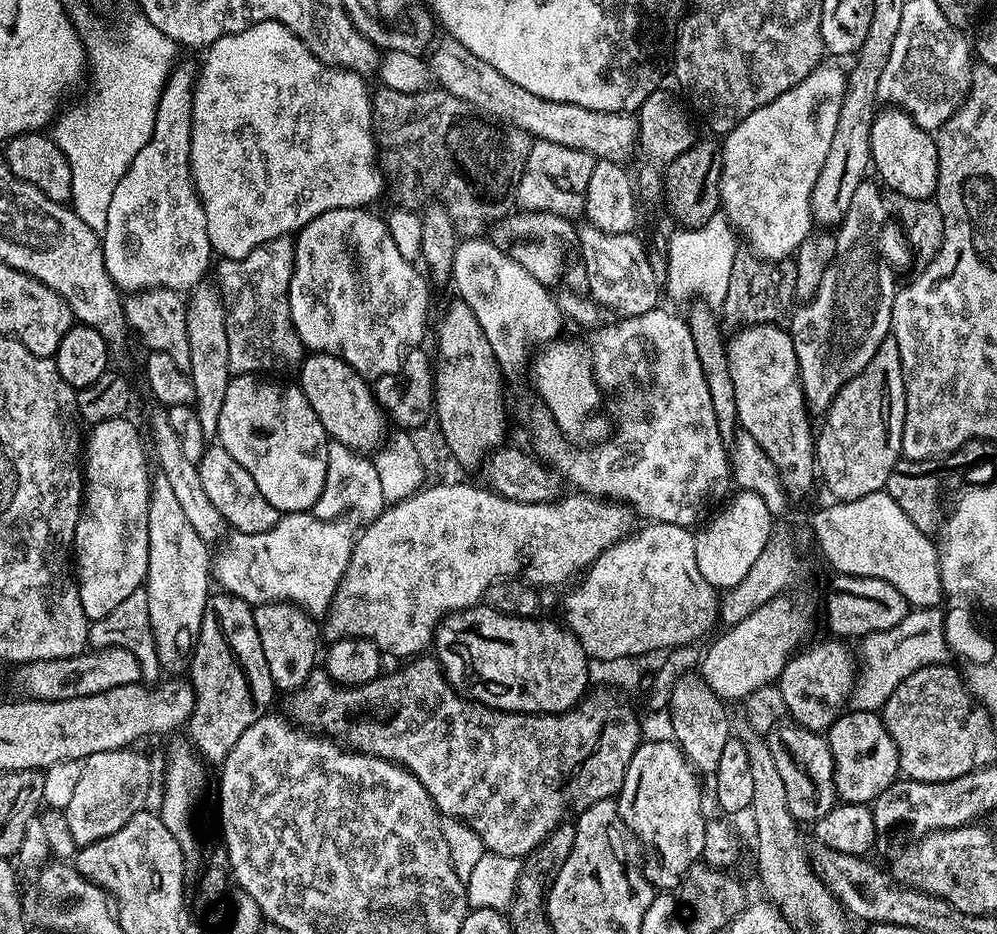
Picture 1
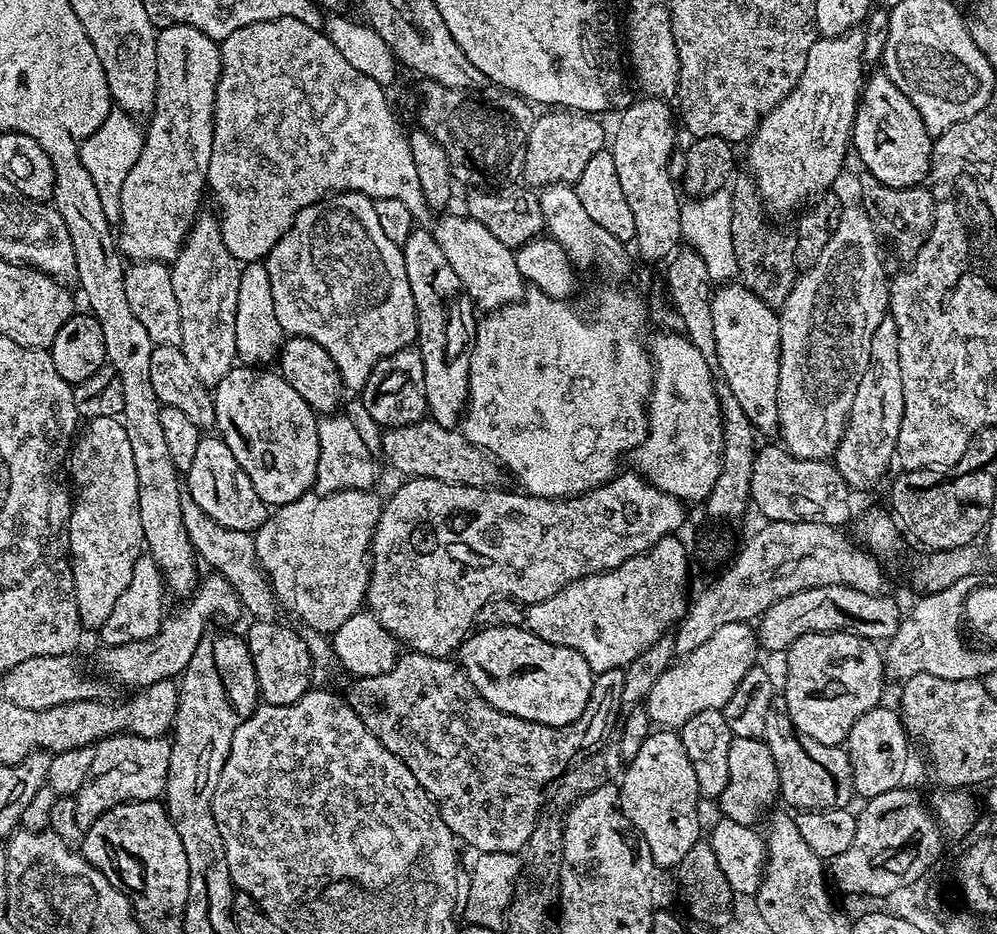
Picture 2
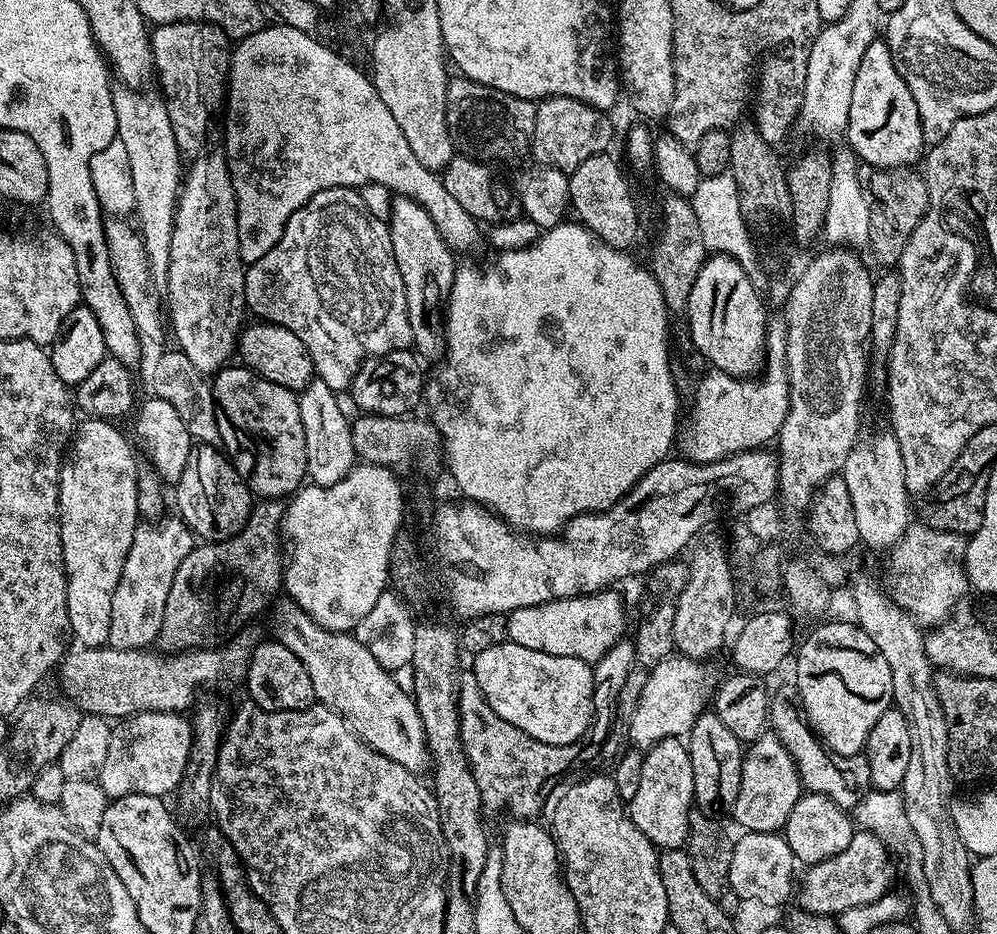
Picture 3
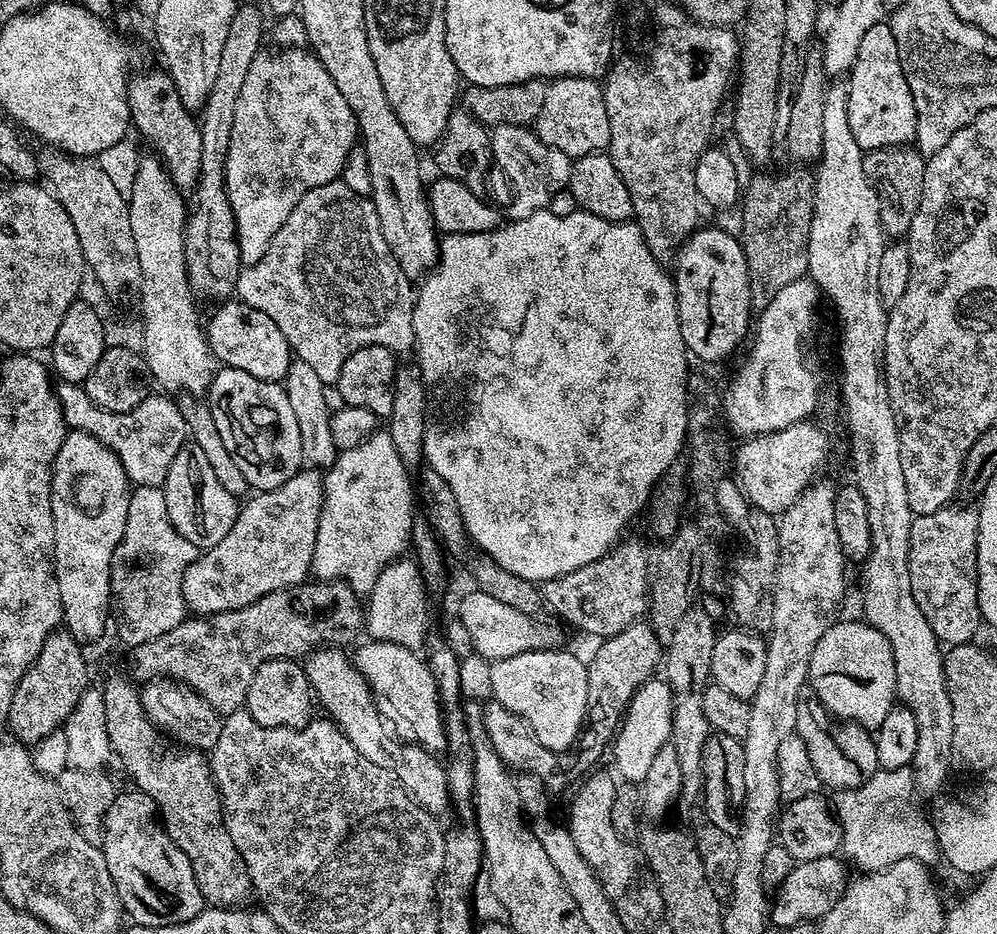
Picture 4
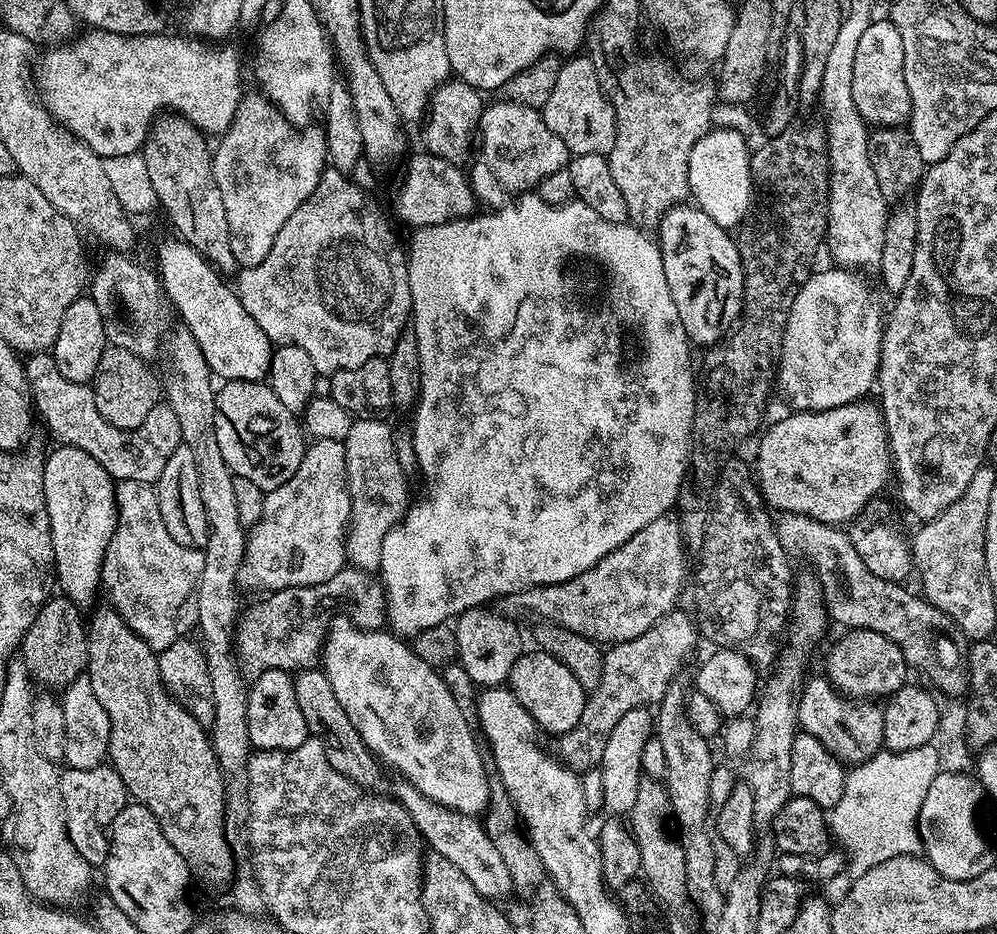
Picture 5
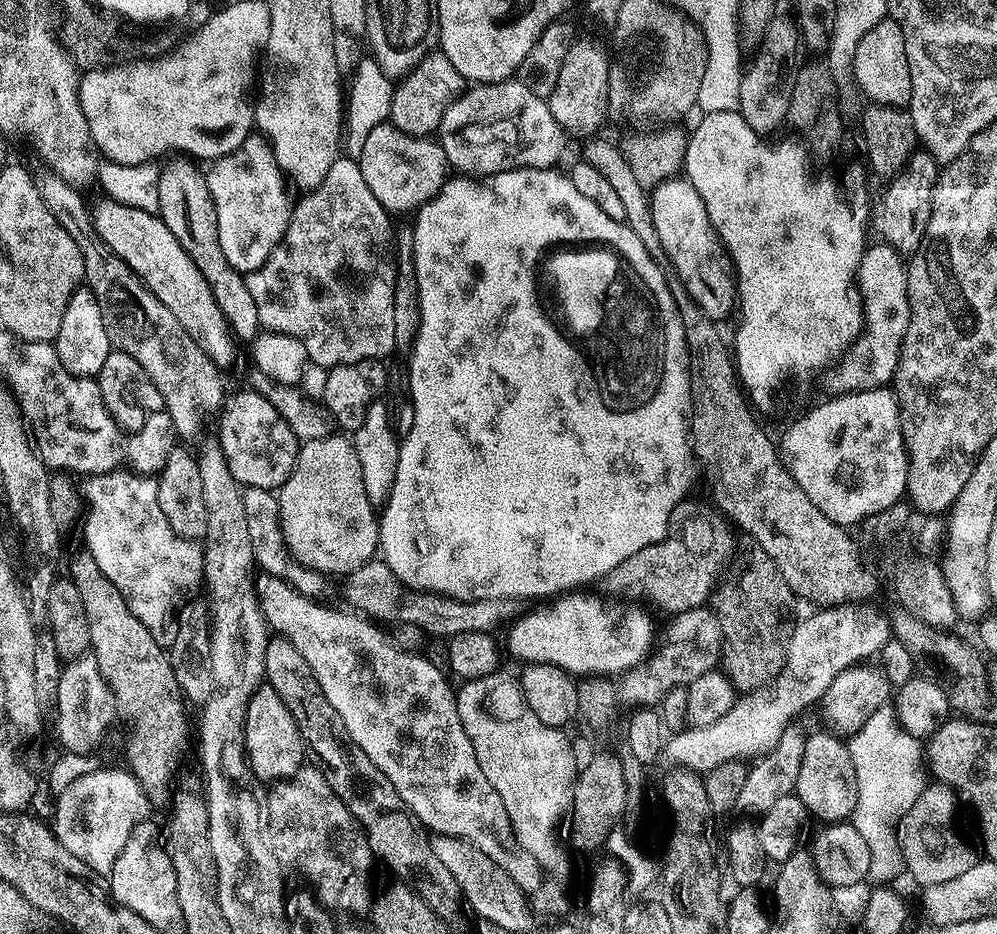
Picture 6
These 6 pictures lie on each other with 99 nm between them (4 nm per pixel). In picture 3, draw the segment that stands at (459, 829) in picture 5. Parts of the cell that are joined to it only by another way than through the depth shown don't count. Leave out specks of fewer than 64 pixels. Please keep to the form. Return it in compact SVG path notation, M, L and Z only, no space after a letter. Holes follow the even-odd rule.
M281 598L276 604L276 621L272 628L275 639L280 641L286 650L290 650L306 666L306 674L310 674L310 686L312 695L319 703L324 704L330 710L334 710L345 720L362 742L366 742L376 752L402 766L406 770L417 774L424 774L430 768L430 753L428 751L428 739L426 730L422 726L422 718L416 709L415 699L410 695L409 689L404 688L396 681L397 677L388 669L383 668L358 642L355 634L347 632L331 632L322 626L318 626L310 616L307 616L292 600Z

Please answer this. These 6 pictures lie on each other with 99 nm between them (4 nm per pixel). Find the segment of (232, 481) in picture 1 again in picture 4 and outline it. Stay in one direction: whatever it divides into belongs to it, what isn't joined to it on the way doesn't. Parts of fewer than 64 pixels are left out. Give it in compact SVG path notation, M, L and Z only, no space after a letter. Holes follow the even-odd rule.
M185 442L181 446L170 463L169 474L162 487L166 510L174 530L178 530L178 534L182 534L182 538L186 538L186 542L193 544L197 550L218 546L218 542L222 542L222 538L230 534L230 526L234 526L240 513L238 497L230 494L230 491L218 482L217 475L210 463L206 462L200 446L193 442Z

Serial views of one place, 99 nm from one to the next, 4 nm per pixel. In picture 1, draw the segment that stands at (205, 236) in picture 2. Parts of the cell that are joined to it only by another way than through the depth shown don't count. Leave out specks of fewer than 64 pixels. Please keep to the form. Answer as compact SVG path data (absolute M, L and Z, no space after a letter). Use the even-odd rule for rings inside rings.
M201 282L193 288L186 307L186 334L190 338L190 366L186 369L186 373L193 384L194 407L198 420L205 435L212 438L216 436L218 430L218 418L222 414L222 398L226 398L226 386L233 378L227 364L229 361L227 314L219 289L210 282Z

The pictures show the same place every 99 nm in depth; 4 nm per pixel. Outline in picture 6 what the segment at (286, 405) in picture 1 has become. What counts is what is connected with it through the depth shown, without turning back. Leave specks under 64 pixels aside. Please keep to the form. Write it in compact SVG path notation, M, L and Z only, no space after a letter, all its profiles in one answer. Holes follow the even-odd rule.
M253 390L245 391L236 392L233 396L231 393L223 401L218 416L218 443L228 460L230 474L238 485L276 490L288 481L288 475L296 464L298 439L266 397Z

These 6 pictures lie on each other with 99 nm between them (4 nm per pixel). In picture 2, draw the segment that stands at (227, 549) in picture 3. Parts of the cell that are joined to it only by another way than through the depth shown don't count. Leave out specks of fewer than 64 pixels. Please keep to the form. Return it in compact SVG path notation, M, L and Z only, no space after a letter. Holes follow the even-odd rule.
M208 574L205 580L203 577L197 583L195 593L189 595L183 604L184 609L181 612L169 611L165 615L158 634L148 640L101 647L101 652L96 656L96 664L101 672L99 675L107 678L113 685L129 684L132 690L145 689L163 680L175 681L180 673L186 670L190 658L194 658L198 642L202 642L202 638L209 631L208 623L211 622L212 615L215 612L224 612L225 618L232 620L242 612L242 605L235 590L230 586L228 579L219 574Z

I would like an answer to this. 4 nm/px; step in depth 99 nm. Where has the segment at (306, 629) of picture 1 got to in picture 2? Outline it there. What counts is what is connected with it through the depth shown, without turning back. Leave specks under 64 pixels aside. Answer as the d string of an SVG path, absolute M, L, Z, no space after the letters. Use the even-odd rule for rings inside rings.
M257 620L249 623L246 639L250 658L254 662L254 674L258 674L260 700L265 704L286 706L298 702L313 687L312 655L303 635L276 620Z

